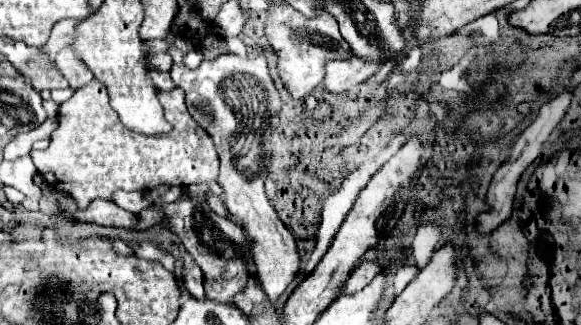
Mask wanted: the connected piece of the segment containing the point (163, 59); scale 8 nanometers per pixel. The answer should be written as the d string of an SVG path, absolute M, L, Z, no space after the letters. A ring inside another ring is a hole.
M168 53L149 54L145 57L145 63L150 69L168 72L172 67L172 58Z

